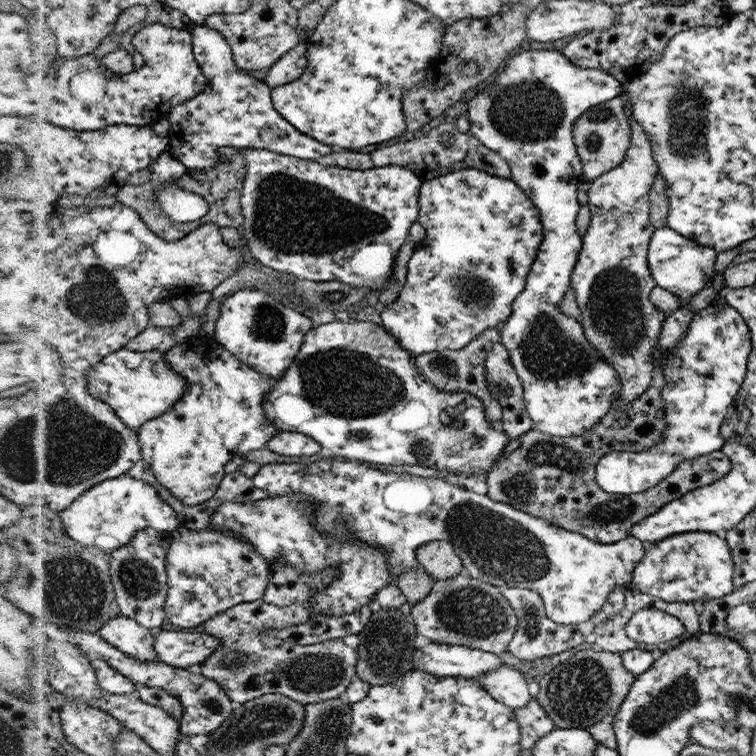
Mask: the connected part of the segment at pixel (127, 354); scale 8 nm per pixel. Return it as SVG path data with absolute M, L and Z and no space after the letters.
M124 348L108 355L90 372L91 394L107 399L128 426L140 429L148 421L167 414L189 391L189 380L167 362L167 354L160 350L134 351Z

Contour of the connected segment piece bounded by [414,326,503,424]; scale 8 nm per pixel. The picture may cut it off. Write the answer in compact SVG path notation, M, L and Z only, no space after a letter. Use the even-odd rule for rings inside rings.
M498 326L496 329L485 330L474 341L464 346L463 349L434 351L417 356L414 361L418 365L419 374L422 374L423 378L427 378L428 382L434 382L440 390L469 392L478 395L486 405L487 418L491 418L492 423L500 424L500 419L503 417L503 406L499 403L499 399L491 394L490 386L487 386L486 371L487 354L491 352L494 344L500 342L502 342L502 330Z

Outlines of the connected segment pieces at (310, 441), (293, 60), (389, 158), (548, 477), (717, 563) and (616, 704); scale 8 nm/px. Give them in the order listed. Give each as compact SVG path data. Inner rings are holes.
M280 431L268 444L268 449L284 456L312 456L322 452L322 444L310 435Z
M300 42L289 53L284 54L272 69L268 70L265 81L268 86L281 88L290 82L296 81L303 73L307 66L306 43Z
M440 123L432 127L426 135L408 142L400 142L374 150L371 154L361 154L358 151L346 151L327 154L317 160L322 166L337 166L346 169L366 170L374 166L398 165L412 170L418 178L432 180L465 168L483 170L486 174L496 175L500 178L510 179L511 170L508 163L496 151L483 146L469 131L460 132L454 123ZM441 134L451 134L452 143L444 145Z
M651 387L625 409L611 407L606 417L584 435L559 437L532 428L507 442L498 465L486 476L491 499L544 518L546 522L582 534L599 543L615 543L630 536L631 529L659 513L665 505L720 480L731 470L732 462L722 449L684 461L674 472L644 494L610 494L599 486L598 462L608 453L642 452L665 436L663 395L661 388Z
M686 532L646 545L647 554L636 566L631 587L666 602L712 601L734 592L735 560L723 535Z
M582 649L539 682L535 699L556 727L588 730L592 724L610 719L619 712L636 678L624 668L621 653Z

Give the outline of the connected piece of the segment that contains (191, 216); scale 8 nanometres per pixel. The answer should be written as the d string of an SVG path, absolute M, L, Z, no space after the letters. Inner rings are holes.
M170 151L155 160L151 169L152 181L159 186L159 210L168 214L172 221L196 222L211 212L211 202L204 195L179 186L179 178L190 168Z

